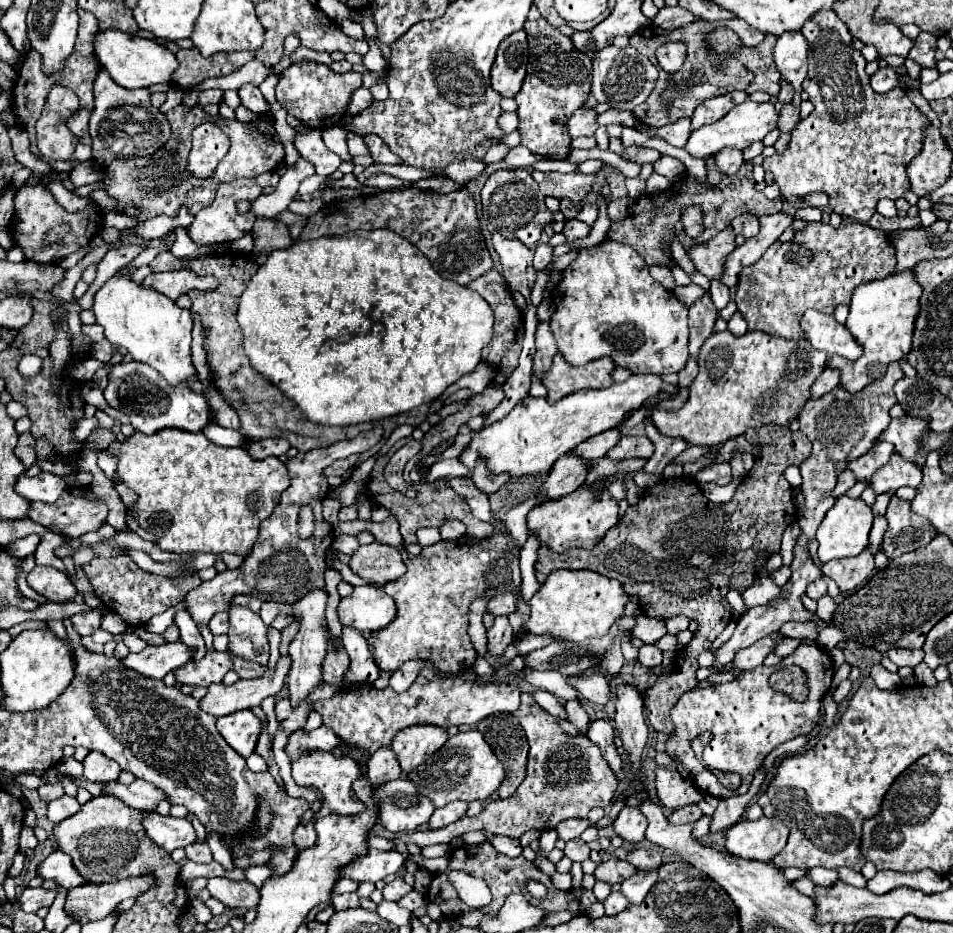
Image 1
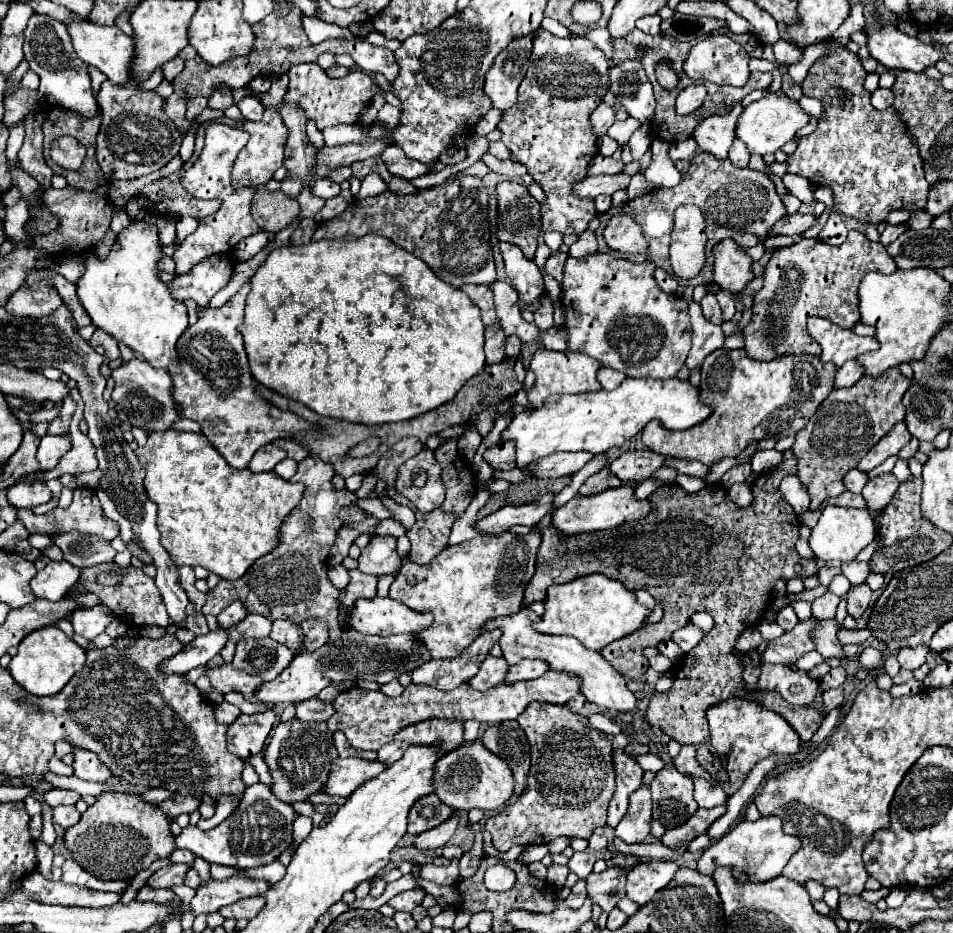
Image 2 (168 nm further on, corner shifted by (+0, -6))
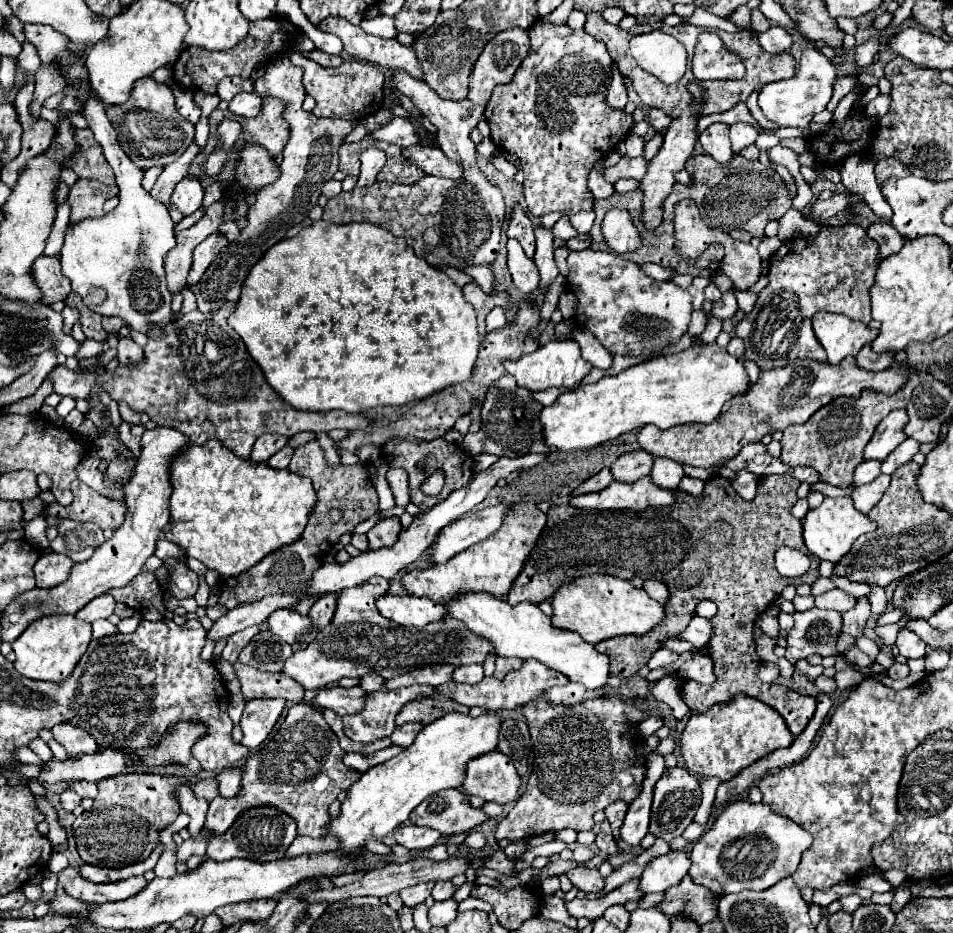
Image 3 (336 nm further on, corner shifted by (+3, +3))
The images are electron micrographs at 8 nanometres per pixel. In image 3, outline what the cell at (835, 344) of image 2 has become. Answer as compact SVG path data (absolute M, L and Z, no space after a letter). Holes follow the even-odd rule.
M817 312L813 316L813 330L829 356L829 364L841 364L843 358L857 356L859 350L879 334L861 322L831 312Z

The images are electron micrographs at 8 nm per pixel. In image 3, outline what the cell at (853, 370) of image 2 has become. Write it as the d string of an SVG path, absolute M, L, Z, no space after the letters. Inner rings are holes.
M871 346L863 348L857 356L857 364L861 368L867 368L867 370L887 370L895 364L895 352L883 352L883 354L877 354Z

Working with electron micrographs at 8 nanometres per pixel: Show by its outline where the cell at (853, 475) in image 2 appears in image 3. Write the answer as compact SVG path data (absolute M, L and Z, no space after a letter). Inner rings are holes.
M865 460L857 472L855 472L855 484L867 484L867 482L873 482L877 476L881 474L881 462L877 460Z

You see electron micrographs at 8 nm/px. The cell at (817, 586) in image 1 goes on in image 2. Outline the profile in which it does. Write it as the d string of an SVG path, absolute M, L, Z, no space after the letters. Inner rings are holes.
M824 593L822 597L814 599L812 603L812 613L816 619L830 619L836 615L836 607L840 603L840 597L836 597L834 593Z

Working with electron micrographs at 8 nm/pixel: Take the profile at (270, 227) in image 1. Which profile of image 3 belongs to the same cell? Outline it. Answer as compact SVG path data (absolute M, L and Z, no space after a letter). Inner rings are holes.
M247 142L239 150L239 160L235 164L235 178L241 186L249 190L249 194L275 182L279 176L281 176L279 166L261 144Z

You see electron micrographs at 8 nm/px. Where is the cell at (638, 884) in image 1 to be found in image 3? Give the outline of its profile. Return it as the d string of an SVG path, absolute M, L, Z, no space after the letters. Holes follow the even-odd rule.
M669 852L655 858L639 878L639 888L643 888L643 892L665 892L687 876L689 866L691 860L685 852Z

